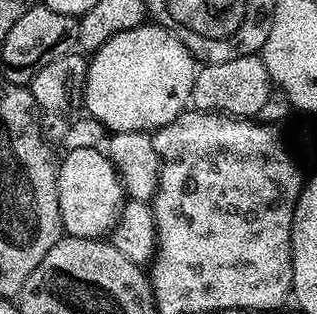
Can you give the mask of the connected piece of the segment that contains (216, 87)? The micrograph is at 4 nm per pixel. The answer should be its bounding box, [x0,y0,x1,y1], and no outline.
[191,54,274,120]

